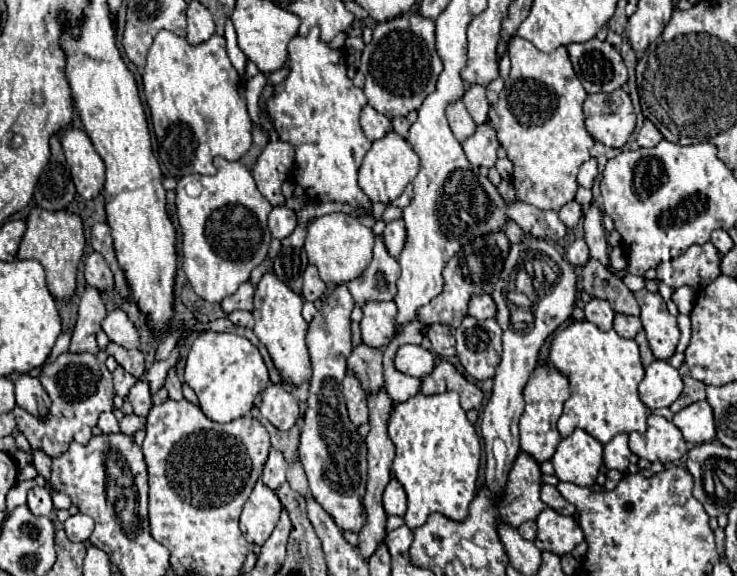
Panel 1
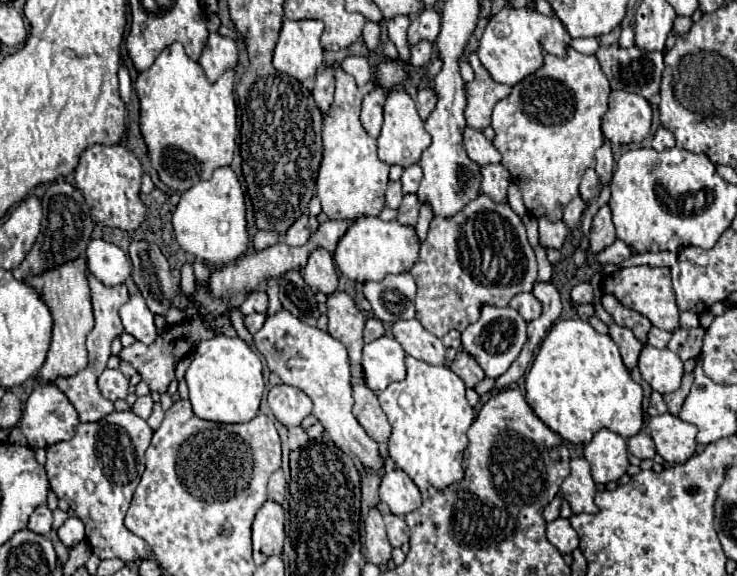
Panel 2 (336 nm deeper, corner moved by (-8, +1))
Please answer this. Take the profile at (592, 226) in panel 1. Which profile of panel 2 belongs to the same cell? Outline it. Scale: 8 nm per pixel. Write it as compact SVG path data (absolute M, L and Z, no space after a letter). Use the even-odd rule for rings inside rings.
M605 141L605 143L597 149L595 157L597 157L597 167L595 167L595 171L597 171L599 179L601 179L601 183L607 185L607 183L611 181L611 177L613 177L613 165L615 165L613 153L611 153L611 143Z

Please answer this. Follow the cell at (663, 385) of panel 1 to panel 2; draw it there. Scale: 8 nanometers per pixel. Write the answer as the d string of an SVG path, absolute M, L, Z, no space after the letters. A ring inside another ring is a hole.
M645 345L639 355L641 377L659 393L671 393L679 387L683 377L683 361L669 349Z

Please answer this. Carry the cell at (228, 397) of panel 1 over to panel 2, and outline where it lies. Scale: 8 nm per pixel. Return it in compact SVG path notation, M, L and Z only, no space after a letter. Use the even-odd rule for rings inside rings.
M215 335L209 341L201 341L195 349L193 361L185 371L185 383L189 387L189 401L193 413L199 419L213 423L247 423L257 415L261 395L265 389L263 365L245 341L239 337L231 339L225 335Z

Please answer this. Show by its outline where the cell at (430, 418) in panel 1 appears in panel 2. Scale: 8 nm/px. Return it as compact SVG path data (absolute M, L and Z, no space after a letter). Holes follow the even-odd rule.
M411 355L405 357L405 365L407 377L391 383L379 393L379 403L393 427L389 455L421 491L427 487L443 489L463 477L465 433L471 427L475 413L465 399L463 381L449 367L435 367Z

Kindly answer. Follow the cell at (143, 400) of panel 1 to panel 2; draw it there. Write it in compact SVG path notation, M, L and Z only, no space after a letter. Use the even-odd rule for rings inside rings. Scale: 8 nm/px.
M151 395L137 397L135 405L131 407L131 411L133 411L135 415L139 415L141 419L149 419L149 415L151 415L151 409L153 409L153 399L151 399Z

